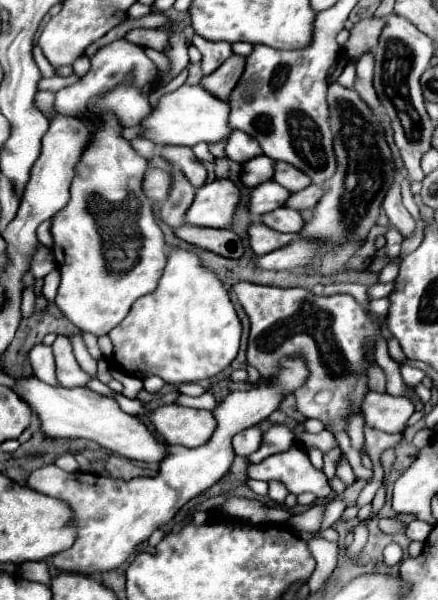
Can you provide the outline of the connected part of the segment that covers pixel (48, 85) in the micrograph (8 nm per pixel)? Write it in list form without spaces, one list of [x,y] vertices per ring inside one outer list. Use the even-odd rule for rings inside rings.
[[[54,75],[54,77],[50,77],[50,79],[42,77],[42,81],[40,81],[40,89],[48,89],[48,91],[60,91],[62,87],[72,85],[72,83],[76,83],[76,75],[70,75],[70,77],[60,77],[60,75]]]

